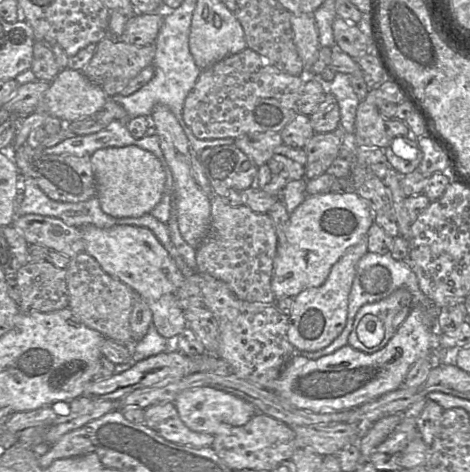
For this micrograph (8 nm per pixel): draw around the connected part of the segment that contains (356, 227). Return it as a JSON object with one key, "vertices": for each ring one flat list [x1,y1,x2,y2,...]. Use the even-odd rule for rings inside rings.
{"vertices":[[330,192,308,195,306,199,289,215,289,222,285,232,284,244,278,244,273,263,273,272,271,280,271,289,276,299,283,297,295,297,307,288,321,286,327,279,332,266,345,254,345,252,355,244,357,244,363,236,366,236,371,225,374,223,374,214,368,204,355,192]]}

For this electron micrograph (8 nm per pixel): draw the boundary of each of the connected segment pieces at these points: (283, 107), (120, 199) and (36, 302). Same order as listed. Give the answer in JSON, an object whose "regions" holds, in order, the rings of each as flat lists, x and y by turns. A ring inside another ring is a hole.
{"regions":[[[246,48,236,54,225,57,224,59,216,62,212,66,203,70,200,74,197,82,195,83,192,90,189,92,185,99,183,107,183,119,185,123,190,127,193,135,198,139,223,139,223,138,237,138,244,134,260,133,266,131,281,132,281,130,297,115,298,106,297,101,299,100,305,78,300,75,289,75,277,69,269,62,267,62,262,56,252,49]],[[136,145,108,147,91,156,96,181,96,197,104,213,117,217,149,214,165,193,166,173,159,159]],[[44,260,27,262,15,274,21,313,51,312,69,307,66,269]]]}

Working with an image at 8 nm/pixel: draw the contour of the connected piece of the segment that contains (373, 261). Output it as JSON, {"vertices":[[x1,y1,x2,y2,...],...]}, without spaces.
{"vertices":[[368,251,360,258,356,266,356,274,349,295,348,318,345,328,341,334,331,344,323,349,314,352,296,350,296,355,303,355,308,359,317,359,322,356,331,354,341,347,347,345,348,338,352,332,354,320,359,309,365,304,374,303,385,299,393,292,401,288,406,289,411,293,413,306,423,307,426,315,430,315,431,329,433,333,435,333,437,331,437,312,439,309,426,297,426,295,420,289,417,276,411,269,408,263,408,258,407,260,395,260,390,254,380,255]]}

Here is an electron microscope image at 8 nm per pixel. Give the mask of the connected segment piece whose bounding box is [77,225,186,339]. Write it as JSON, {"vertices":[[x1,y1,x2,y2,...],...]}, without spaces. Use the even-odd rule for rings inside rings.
{"vertices":[[86,225,77,228,80,228,84,239,84,252,92,256,107,274,128,285,145,300,152,311,152,322,161,336,173,338,186,328,184,311,176,300,176,291,184,276,150,229,132,225,110,228]]}

